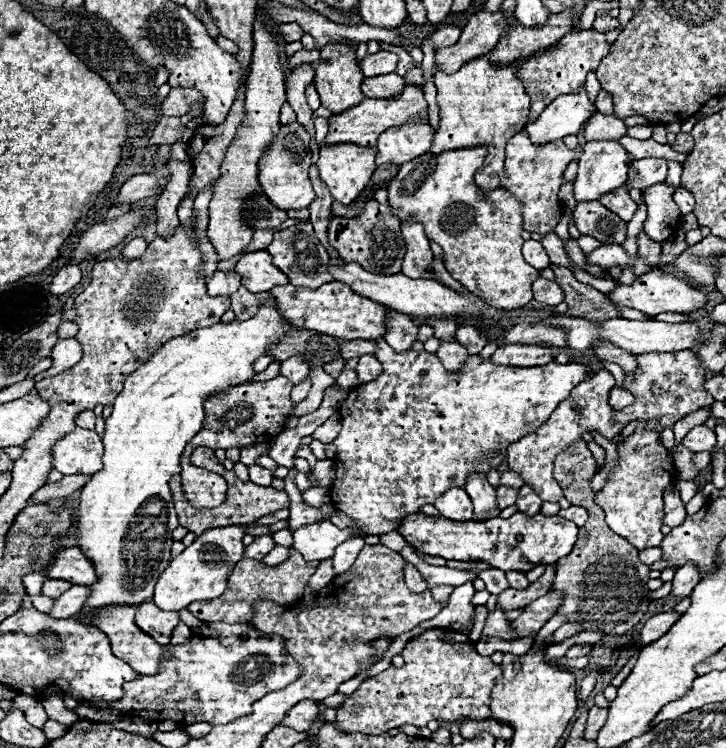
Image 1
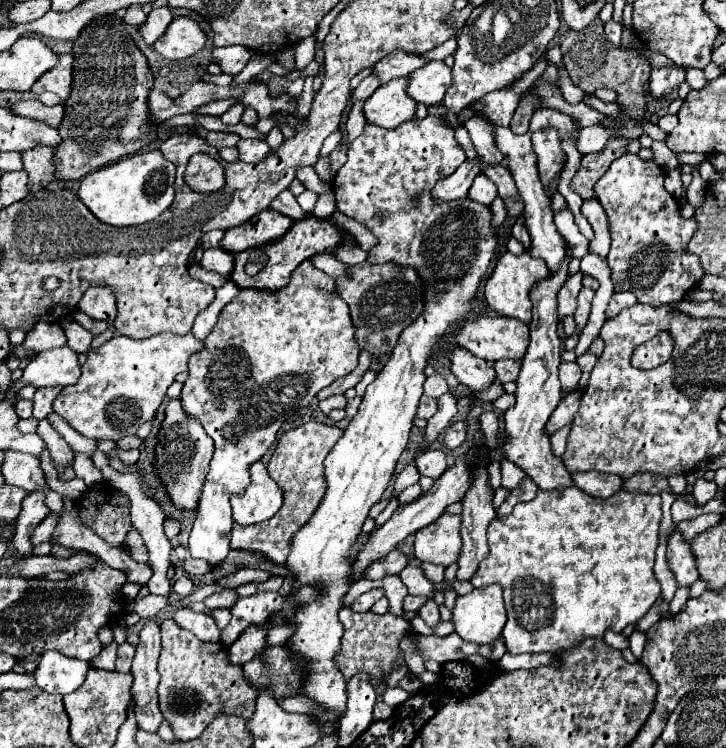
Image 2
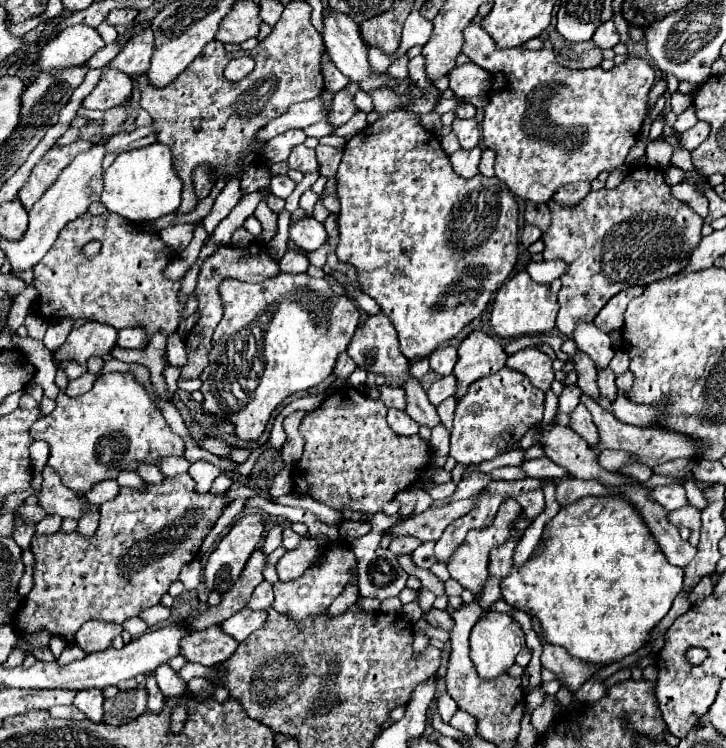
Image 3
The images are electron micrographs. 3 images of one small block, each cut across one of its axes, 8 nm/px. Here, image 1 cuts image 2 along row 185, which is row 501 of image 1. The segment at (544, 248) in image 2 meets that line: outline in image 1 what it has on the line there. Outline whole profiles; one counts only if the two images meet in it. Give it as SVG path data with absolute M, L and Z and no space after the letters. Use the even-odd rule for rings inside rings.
M522 486L518 490L518 500L516 500L516 506L520 512L524 512L526 516L534 516L540 512L540 506L542 506L542 500L534 494L534 490L530 486Z

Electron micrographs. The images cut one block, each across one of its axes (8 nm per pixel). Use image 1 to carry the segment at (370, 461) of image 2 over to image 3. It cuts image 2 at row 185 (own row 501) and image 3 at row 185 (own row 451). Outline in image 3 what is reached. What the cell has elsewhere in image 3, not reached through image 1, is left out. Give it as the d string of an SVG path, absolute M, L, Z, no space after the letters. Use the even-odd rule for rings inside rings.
M390 86L374 88L368 94L370 94L370 98L374 102L374 112L378 114L378 120L368 124L360 134L356 134L354 138L350 138L346 142L342 162L340 162L338 172L336 172L336 182L338 182L336 196L338 196L340 204L342 204L340 214L338 214L340 216L340 220L338 220L338 224L340 224L340 244L336 248L336 256L338 256L340 262L350 262L352 266L356 266L362 292L372 296L380 304L382 312L390 318L390 322L398 330L400 352L410 362L416 362L418 358L426 358L438 344L454 338L466 324L470 324L476 316L480 316L482 310L492 300L492 296L496 294L496 290L508 280L508 276L514 270L514 264L518 260L518 202L516 202L514 194L508 190L508 186L502 180L498 180L496 176L492 176L492 178L482 176L482 174L476 174L474 178L458 176L452 170L448 156L440 148L438 136L432 134L432 132L426 132L420 126L420 114L414 114L414 112L406 110L404 102L414 102L412 96L398 94Z

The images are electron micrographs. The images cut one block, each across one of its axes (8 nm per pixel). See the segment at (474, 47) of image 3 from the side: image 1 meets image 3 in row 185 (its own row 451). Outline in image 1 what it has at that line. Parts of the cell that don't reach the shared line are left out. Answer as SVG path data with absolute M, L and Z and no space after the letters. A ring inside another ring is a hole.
M608 370L596 372L590 380L580 382L568 400L560 402L560 406L554 410L550 420L540 426L538 432L524 436L522 440L510 444L506 448L506 462L508 468L516 474L522 476L522 480L534 488L534 492L548 502L558 502L564 498L564 490L558 480L554 480L554 460L560 452L568 450L576 440L582 440L584 432L598 432L602 434L608 442L616 442L620 436L622 426L612 422L614 418L614 408L608 404L608 392L614 388L614 376Z

